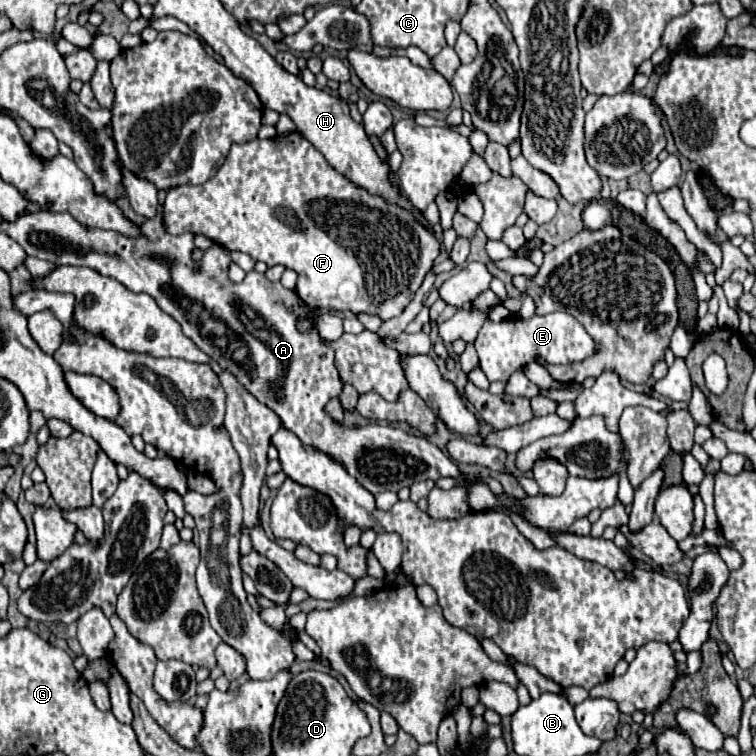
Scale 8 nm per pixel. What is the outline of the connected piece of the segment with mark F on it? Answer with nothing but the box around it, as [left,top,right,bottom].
[166,131,440,321]

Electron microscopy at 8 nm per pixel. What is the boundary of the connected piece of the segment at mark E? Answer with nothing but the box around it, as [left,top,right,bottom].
[474,311,596,381]

